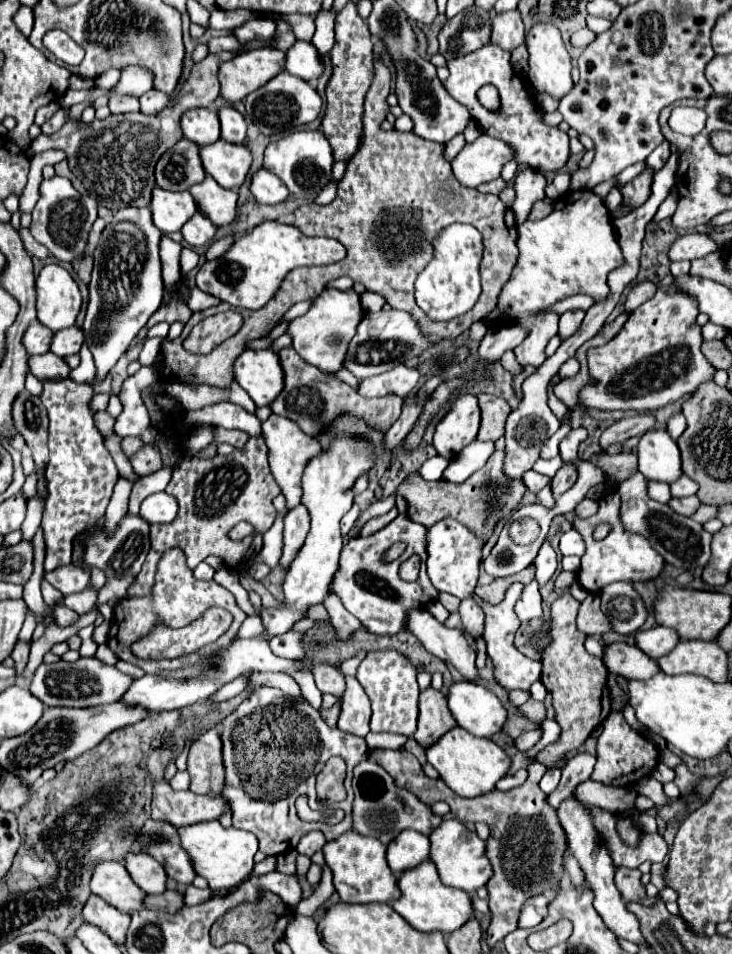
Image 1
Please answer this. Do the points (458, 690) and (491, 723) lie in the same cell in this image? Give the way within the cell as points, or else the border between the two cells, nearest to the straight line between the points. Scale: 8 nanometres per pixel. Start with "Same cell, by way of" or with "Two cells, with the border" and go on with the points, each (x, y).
Same cell, by way of (474, 700)

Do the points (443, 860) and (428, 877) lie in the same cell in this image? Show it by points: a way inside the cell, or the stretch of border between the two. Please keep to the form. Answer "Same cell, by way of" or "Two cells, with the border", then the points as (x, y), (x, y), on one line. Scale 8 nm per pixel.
Two cells, with the border (429, 859), (434, 863), (440, 880), (446, 886), (459, 888), (471, 895)

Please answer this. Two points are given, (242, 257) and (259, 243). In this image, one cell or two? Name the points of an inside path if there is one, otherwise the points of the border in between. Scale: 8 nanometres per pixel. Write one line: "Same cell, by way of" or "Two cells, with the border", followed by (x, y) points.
Same cell, by way of (252, 254)

